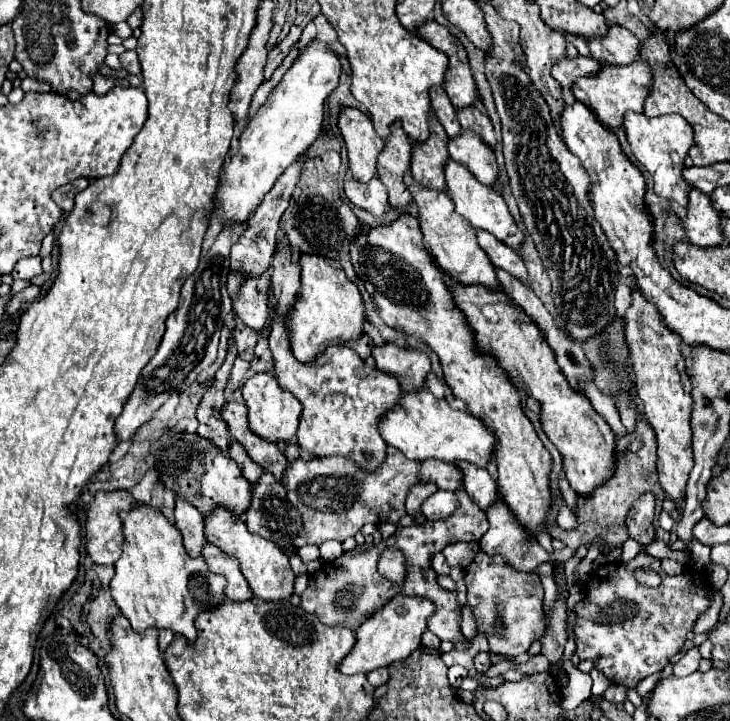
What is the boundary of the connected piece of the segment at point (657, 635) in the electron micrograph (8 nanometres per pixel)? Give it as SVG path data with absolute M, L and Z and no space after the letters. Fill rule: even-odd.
M639 553L635 559L627 563L601 563L597 569L591 571L585 587L585 597L573 609L575 611L573 633L575 633L577 657L581 661L591 659L595 669L599 669L611 683L625 685L629 689L635 687L647 675L663 671L669 659L683 647L693 623L709 607L709 597L705 589L707 589L705 577L699 577L697 573L683 573L667 579L667 575L661 569L661 561L649 557L647 553ZM639 567L653 567L653 571L657 571L663 577L661 587L657 589L641 587L633 577L633 571Z

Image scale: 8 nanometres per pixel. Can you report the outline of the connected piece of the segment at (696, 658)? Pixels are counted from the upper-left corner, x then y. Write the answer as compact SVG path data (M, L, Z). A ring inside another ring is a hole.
M697 647L689 649L689 651L685 653L685 657L683 657L679 663L675 663L675 667L673 667L673 675L675 675L675 677L685 677L685 675L695 673L697 667L699 667L699 661L701 661L699 649L697 649Z

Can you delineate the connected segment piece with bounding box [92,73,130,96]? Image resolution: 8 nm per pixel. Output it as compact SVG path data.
M95 73L92 75L93 80L93 91L101 96L107 93L109 89L115 86L129 87L130 84L127 79L113 79L113 78L105 78L99 73Z

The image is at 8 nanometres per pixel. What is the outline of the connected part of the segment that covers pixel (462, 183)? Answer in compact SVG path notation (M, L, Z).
M447 159L445 167L445 181L447 181L447 193L451 195L453 203L455 203L455 211L465 217L475 229L485 229L489 233L493 233L499 241L503 241L505 245L509 245L511 249L519 249L519 243L523 243L523 233L519 231L519 227L515 225L507 203L503 201L501 193L495 187L483 185L475 179L475 175L471 175L471 171L467 167L463 167L461 163L455 163L453 159Z

